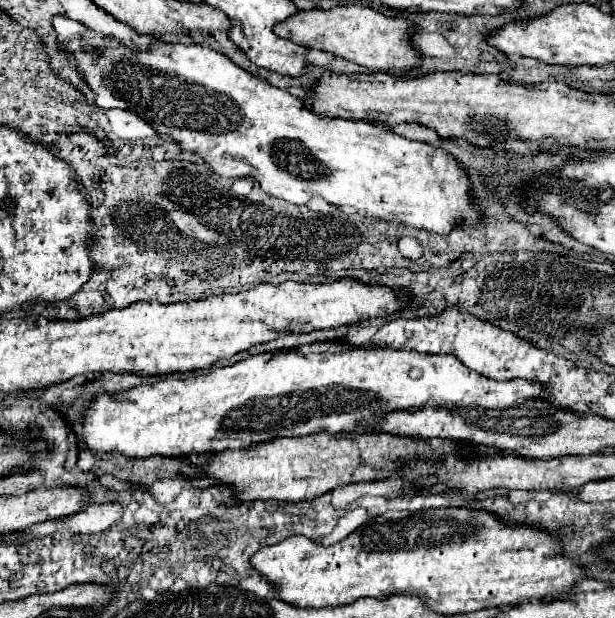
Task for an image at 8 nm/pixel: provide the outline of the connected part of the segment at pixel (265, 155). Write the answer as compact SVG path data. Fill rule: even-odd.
M53 16L53 30L57 42L77 66L77 72L85 78L87 86L95 94L95 104L103 110L121 108L131 110L139 118L151 124L159 136L171 138L181 150L199 154L217 176L255 176L261 188L291 204L307 204L313 194L321 194L335 206L351 206L357 212L405 224L413 228L431 230L437 234L449 234L453 226L465 222L479 226L481 216L469 196L469 178L463 176L459 162L441 148L433 148L425 142L415 142L385 130L379 124L355 122L343 118L321 118L315 112L301 106L301 100L285 90L273 88L261 78L251 76L247 70L233 64L225 54L201 46L183 42L161 42L147 50L129 48L117 38L99 36L85 24L67 16Z

